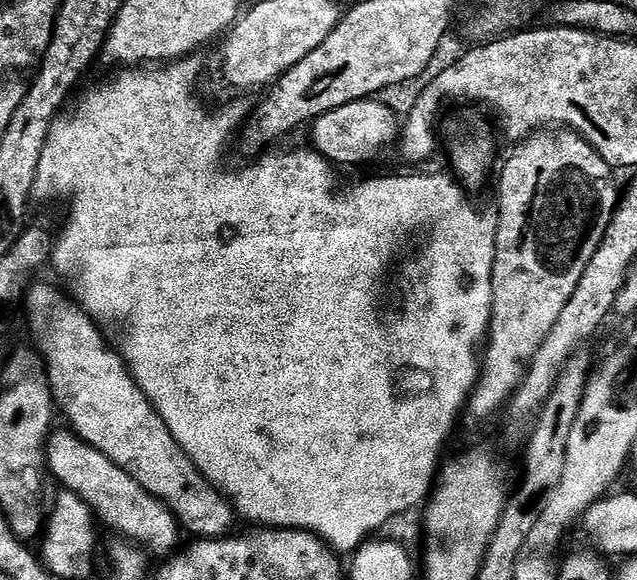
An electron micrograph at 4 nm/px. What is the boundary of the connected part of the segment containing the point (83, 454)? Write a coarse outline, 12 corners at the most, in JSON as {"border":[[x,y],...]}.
{"border":[[74,432],[46,471],[120,537],[170,553],[175,515]]}

